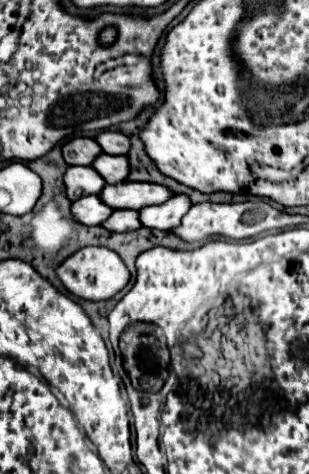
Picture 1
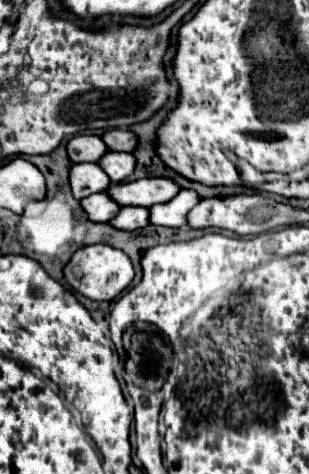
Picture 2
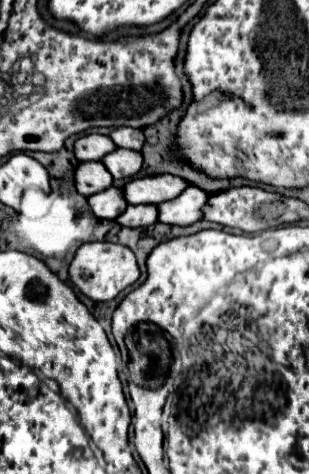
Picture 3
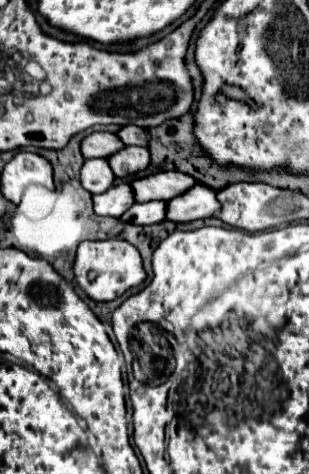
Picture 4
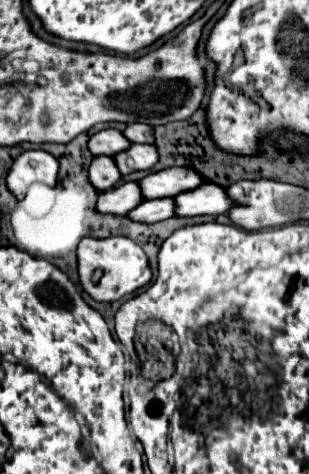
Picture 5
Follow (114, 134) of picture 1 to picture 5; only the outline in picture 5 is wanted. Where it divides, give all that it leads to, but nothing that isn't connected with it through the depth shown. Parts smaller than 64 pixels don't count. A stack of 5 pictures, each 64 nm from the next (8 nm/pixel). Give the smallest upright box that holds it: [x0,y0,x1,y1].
[124,124,154,144]

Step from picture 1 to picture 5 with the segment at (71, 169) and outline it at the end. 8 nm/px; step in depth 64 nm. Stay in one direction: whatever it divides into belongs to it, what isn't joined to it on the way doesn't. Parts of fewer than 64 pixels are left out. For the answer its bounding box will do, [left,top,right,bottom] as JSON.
[90,156,122,192]

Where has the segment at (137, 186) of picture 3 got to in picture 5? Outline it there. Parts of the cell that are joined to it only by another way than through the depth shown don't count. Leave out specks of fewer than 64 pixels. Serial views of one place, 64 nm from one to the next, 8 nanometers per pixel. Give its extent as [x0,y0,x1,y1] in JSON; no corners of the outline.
[140,168,206,200]

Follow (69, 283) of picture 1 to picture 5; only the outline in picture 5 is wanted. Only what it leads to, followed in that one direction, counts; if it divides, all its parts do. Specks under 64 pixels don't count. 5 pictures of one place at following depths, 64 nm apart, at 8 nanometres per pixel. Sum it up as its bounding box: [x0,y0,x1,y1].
[78,236,152,302]

